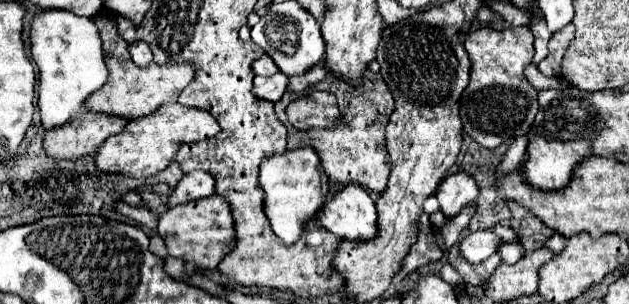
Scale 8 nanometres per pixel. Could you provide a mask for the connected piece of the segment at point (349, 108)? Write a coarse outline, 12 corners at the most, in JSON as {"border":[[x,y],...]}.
{"border":[[327,76],[343,120],[297,130],[287,148],[313,146],[333,184],[387,186],[385,126],[395,108],[383,80]]}

